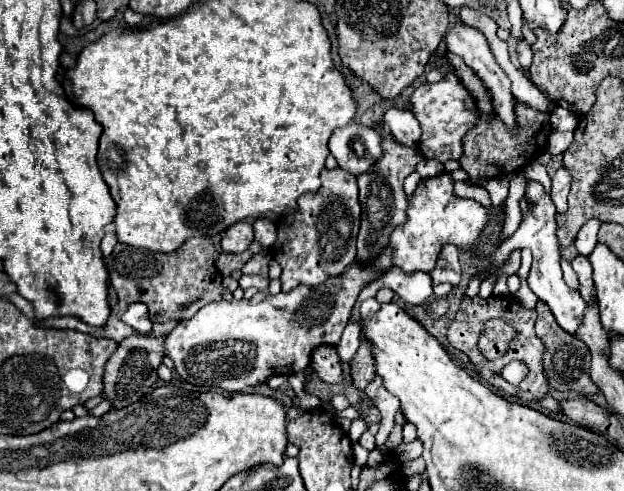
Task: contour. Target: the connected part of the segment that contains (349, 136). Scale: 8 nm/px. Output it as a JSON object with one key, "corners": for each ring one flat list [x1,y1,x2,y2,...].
{"corners":[[351,123,343,129,335,129,329,141,329,151,341,169,359,177,383,157,381,141,383,135,373,127]]}

